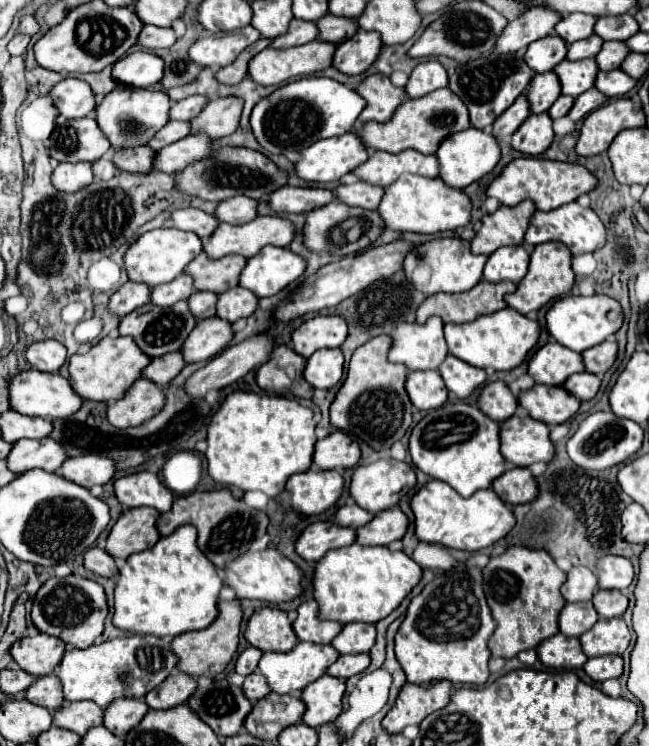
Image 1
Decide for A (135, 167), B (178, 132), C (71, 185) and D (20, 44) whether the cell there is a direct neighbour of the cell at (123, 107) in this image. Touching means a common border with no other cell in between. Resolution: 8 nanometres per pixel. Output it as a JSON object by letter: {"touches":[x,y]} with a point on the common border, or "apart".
{"A":{"touches":[132,148]},"B":{"touches":[158,131]},"C":"apart","D":"apart"}

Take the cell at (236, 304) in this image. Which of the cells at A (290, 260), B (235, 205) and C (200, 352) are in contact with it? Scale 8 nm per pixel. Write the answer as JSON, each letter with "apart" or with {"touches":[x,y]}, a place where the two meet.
{"A":{"touches":[250,290]},"B":"apart","C":{"touches":[225,319]}}

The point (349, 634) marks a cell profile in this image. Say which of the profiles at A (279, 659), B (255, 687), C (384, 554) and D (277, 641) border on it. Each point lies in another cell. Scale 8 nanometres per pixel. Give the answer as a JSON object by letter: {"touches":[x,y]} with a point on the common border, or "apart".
{"A":{"touches":[336,649]},"B":"apart","C":{"touches":[359,622]},"D":"apart"}

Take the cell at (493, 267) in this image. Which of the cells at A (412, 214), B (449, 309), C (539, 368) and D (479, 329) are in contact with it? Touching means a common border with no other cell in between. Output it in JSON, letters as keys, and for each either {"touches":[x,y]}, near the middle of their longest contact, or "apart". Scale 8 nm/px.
{"A":"apart","B":{"touches":[500,281]},"C":"apart","D":"apart"}

